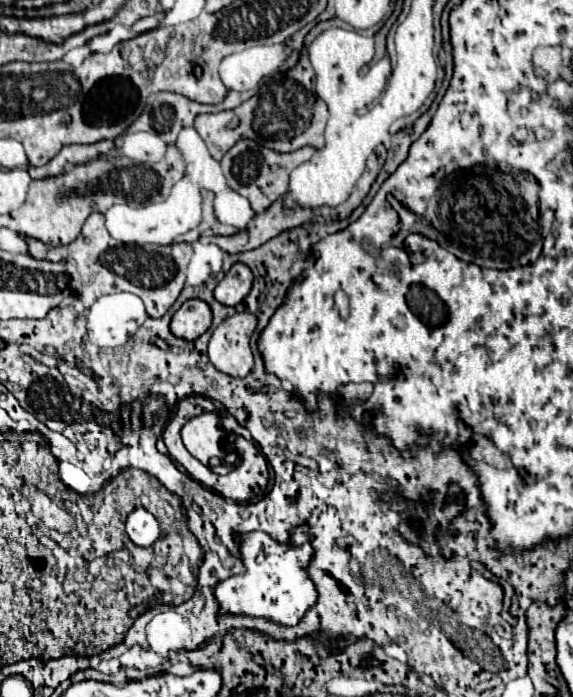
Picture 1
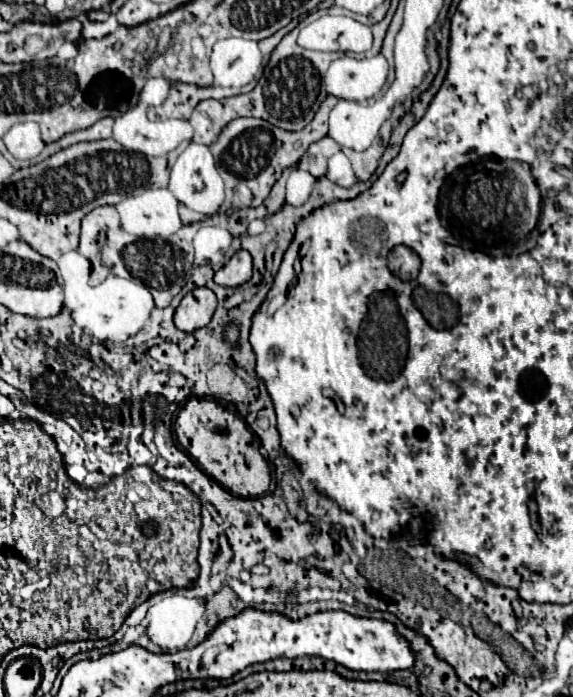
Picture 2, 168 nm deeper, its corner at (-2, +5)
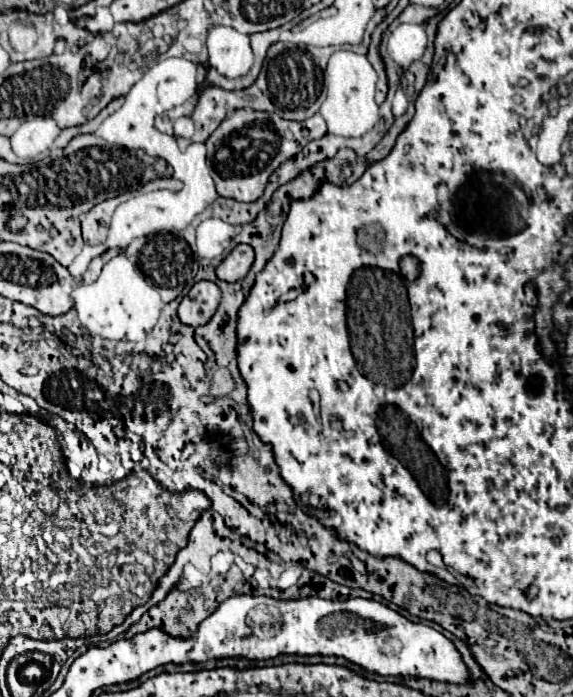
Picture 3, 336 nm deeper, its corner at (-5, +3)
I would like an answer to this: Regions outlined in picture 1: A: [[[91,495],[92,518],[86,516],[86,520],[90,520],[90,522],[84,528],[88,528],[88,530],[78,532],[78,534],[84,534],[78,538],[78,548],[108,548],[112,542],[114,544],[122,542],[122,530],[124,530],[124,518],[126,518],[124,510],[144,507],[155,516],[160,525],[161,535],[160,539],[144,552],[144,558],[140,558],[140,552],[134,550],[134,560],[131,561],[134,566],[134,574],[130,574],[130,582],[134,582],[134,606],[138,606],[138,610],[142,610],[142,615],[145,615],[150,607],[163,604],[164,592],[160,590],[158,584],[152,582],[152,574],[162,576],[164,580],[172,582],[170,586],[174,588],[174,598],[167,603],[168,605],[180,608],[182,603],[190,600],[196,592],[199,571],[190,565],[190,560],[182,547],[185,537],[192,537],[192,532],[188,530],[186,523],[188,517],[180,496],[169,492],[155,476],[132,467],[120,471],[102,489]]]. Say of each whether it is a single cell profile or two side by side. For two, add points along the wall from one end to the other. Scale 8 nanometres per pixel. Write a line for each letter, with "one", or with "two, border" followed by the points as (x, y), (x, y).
A: one

